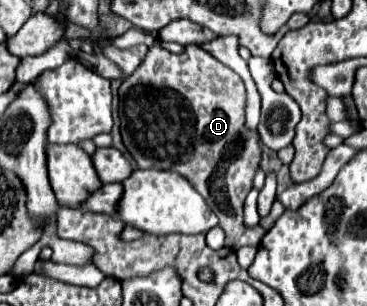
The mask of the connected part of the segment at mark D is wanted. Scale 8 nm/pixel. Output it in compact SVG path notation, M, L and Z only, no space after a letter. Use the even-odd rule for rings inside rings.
M189 44L181 56L161 46L151 46L145 62L137 68L137 72L123 80L119 88L119 100L123 144L135 158L137 166L173 170L189 178L189 182L193 182L193 186L205 198L209 208L217 214L219 226L225 232L225 246L259 246L265 230L261 226L243 226L243 202L249 190L253 188L253 178L261 164L261 148L257 130L249 130L245 126L247 96L239 74L235 74L231 68L227 68L195 44Z

